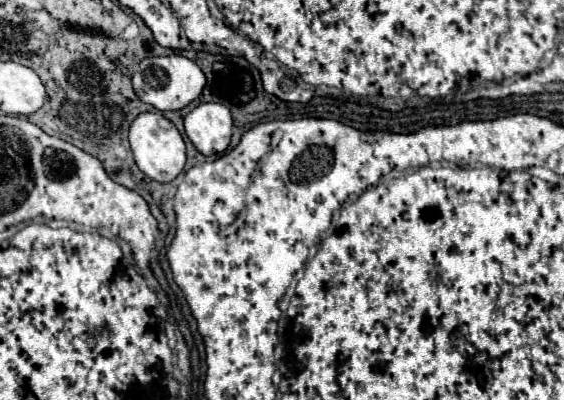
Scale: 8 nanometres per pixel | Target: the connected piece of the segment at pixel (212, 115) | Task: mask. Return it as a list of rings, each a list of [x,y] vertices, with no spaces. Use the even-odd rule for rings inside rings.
[[[199,104],[185,116],[185,134],[205,156],[225,152],[231,142],[231,132],[233,118],[223,104]]]

